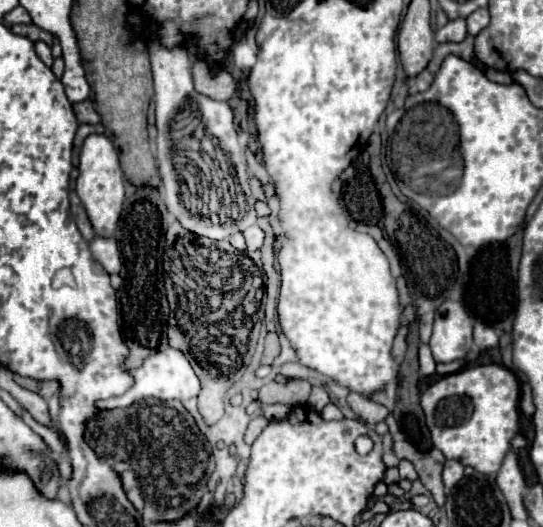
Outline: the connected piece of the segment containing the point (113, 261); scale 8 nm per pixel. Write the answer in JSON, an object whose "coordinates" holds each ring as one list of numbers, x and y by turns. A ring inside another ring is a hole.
{"coordinates":[[94,237,94,241,90,241,90,251,94,255,96,261,102,263,102,267,112,275,112,273,120,273,120,251,114,239,106,239,106,237]]}

